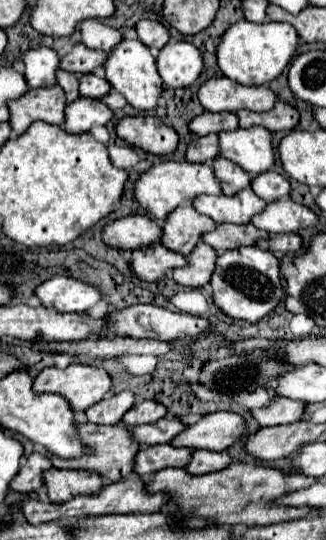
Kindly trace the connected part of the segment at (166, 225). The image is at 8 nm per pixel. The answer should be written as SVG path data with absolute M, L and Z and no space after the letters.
M189 202L189 204L179 206L179 210L175 210L175 214L167 218L167 222L163 222L161 244L187 258L197 246L197 242L201 240L201 236L215 228L217 224L209 216L199 214Z

